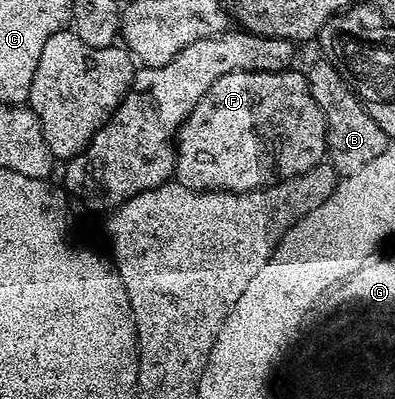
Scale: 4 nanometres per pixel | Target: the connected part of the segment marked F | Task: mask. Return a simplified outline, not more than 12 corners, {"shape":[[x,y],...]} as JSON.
{"shape":[[304,71],[223,74],[176,183],[254,192],[327,156]]}

